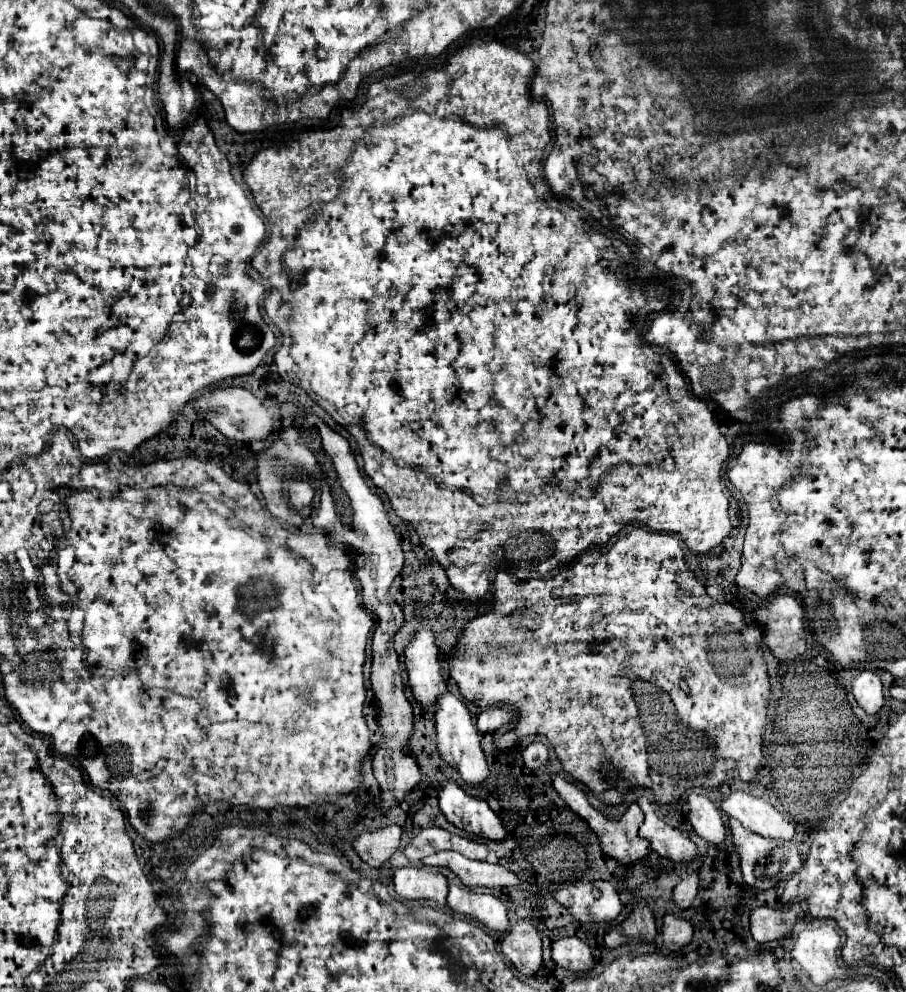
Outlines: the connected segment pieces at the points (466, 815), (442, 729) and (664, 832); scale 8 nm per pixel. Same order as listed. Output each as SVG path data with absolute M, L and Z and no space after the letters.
M447 780L439 788L439 808L451 824L465 832L483 834L491 840L503 840L507 836L501 820L487 806L487 802L469 796L461 786L455 784L455 780Z
M445 692L437 698L435 728L437 728L437 748L439 748L439 754L443 756L443 760L447 764L455 766L459 770L461 778L467 784L471 784L471 786L483 784L485 778L489 776L489 768L487 768L485 754L479 746L479 730L473 722L471 710L465 706L465 702L459 696L453 696L451 692Z
M643 796L637 800L641 806L645 820L639 828L639 836L651 842L651 848L675 862L689 862L697 856L697 846L683 834L679 828L669 826L663 818L659 818L653 810L653 804Z

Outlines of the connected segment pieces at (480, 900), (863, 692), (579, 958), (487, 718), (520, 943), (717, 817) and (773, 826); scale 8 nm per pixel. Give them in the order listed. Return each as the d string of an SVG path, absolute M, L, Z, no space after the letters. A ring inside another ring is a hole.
M459 882L449 884L449 894L447 894L447 906L465 916L473 916L479 922L483 922L489 930L505 932L509 926L507 920L507 908L497 898L495 894L485 894L485 892L473 892L465 888Z
M861 670L855 674L853 678L853 696L857 700L857 704L869 712L875 714L881 710L883 706L883 686L879 676L875 674L875 670Z
M561 936L553 942L553 962L573 972L587 972L593 968L589 946L577 936Z
M493 708L493 710L481 710L477 716L477 726L481 732L495 732L499 726L509 724L515 718L515 712L509 712L505 708Z
M519 920L501 940L503 954L523 974L533 974L541 966L541 936L531 920Z
M703 794L687 796L687 820L693 830L707 842L719 844L725 840L725 824L717 806Z
M733 790L721 802L721 810L727 816L737 818L747 830L761 834L765 838L791 840L795 834L795 826L789 820L785 820L769 802L751 796L743 790Z

